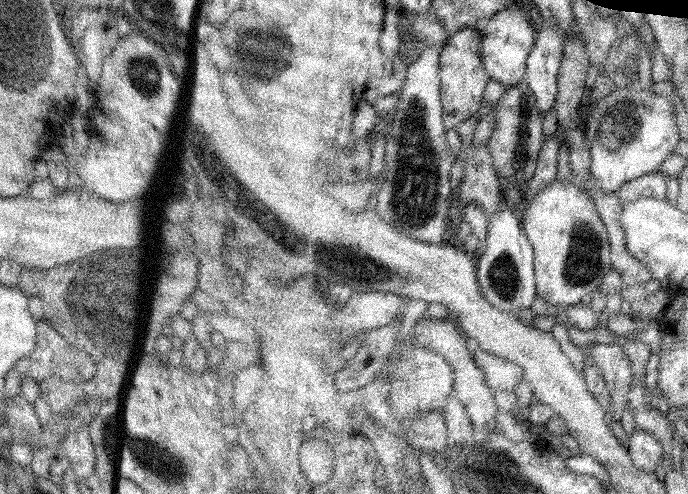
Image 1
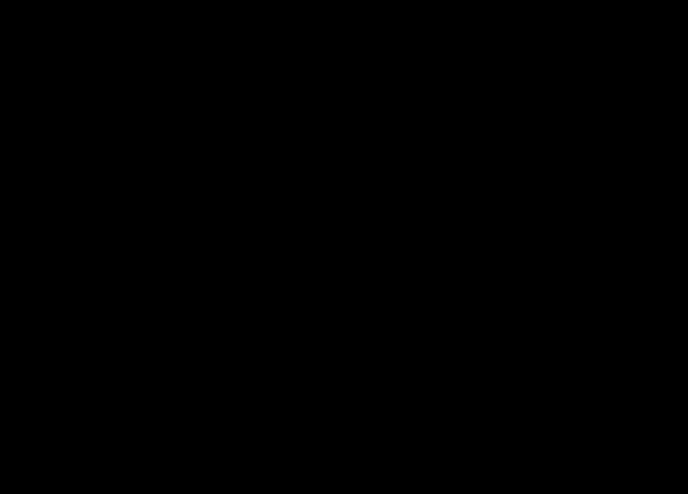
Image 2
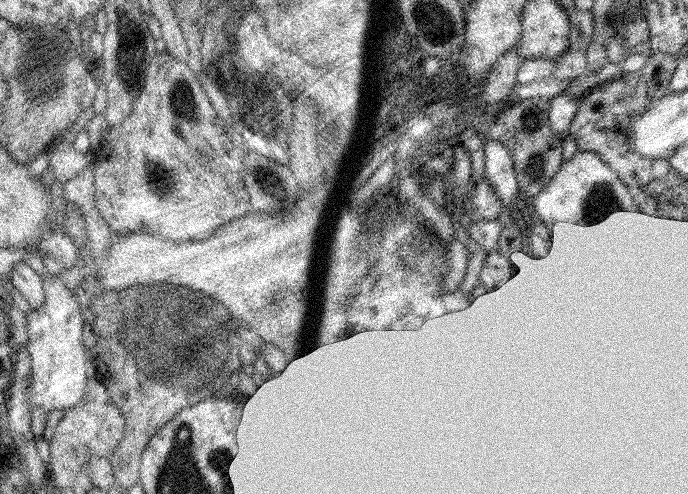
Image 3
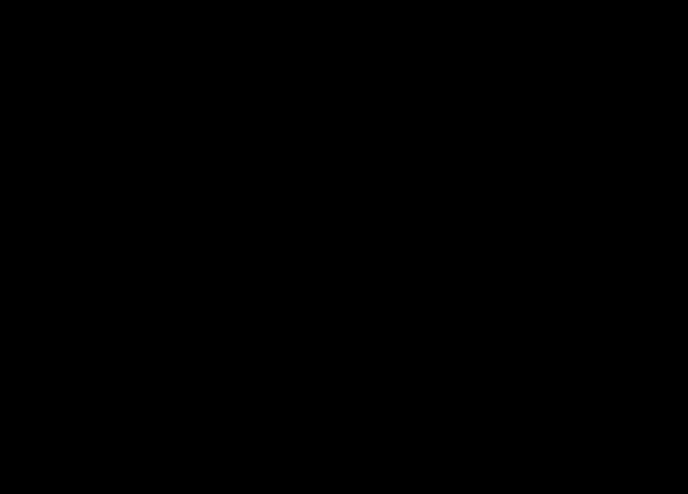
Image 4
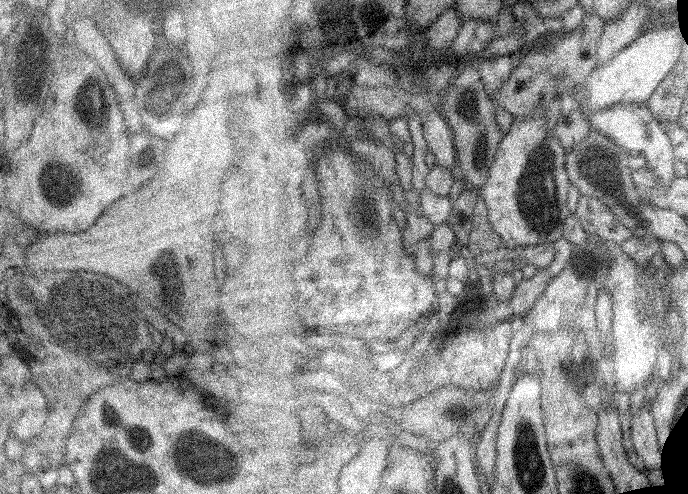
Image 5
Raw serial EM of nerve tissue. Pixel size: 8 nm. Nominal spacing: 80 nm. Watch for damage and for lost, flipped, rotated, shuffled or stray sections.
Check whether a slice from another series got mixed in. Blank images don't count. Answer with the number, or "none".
none

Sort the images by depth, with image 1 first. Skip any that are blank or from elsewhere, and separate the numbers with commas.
1, 3, 5

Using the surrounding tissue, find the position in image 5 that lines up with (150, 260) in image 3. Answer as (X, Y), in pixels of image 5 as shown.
(48, 251)

